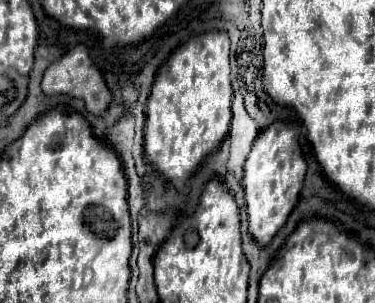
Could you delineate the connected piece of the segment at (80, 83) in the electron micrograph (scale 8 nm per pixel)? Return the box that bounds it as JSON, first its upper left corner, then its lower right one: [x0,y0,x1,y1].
[42,45,112,117]

